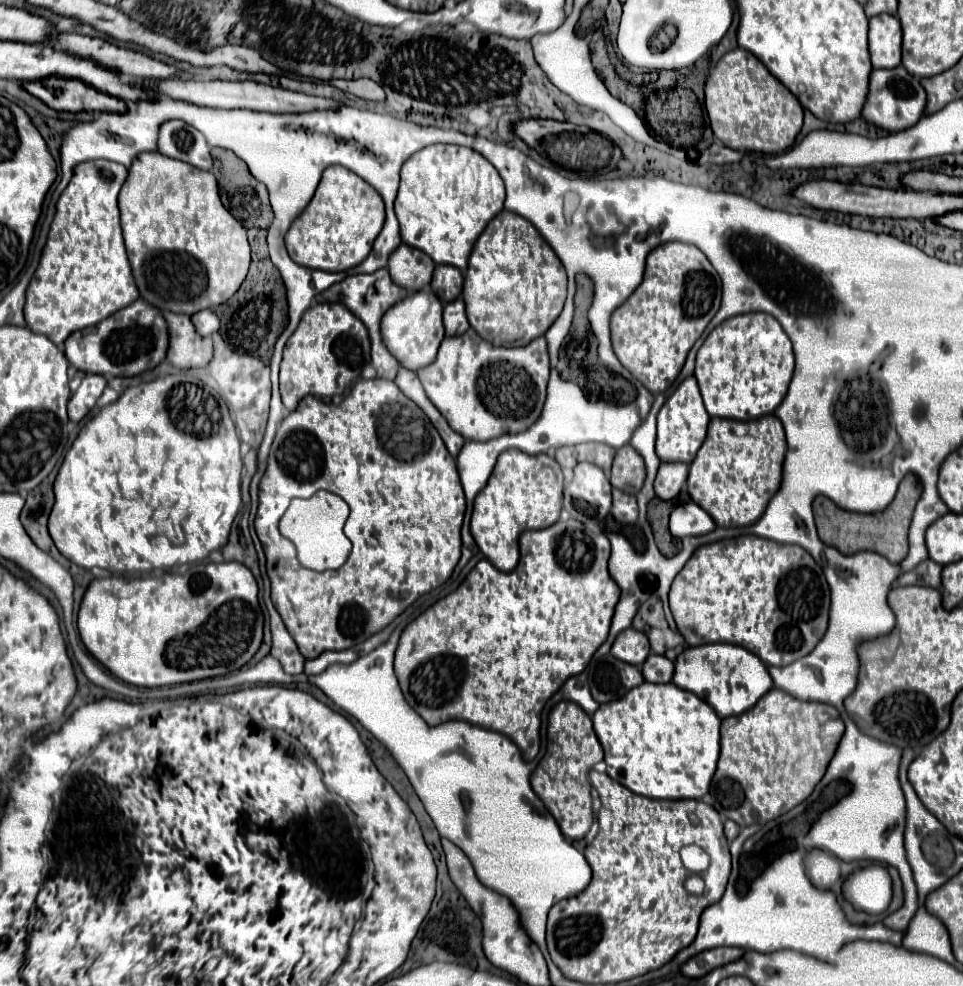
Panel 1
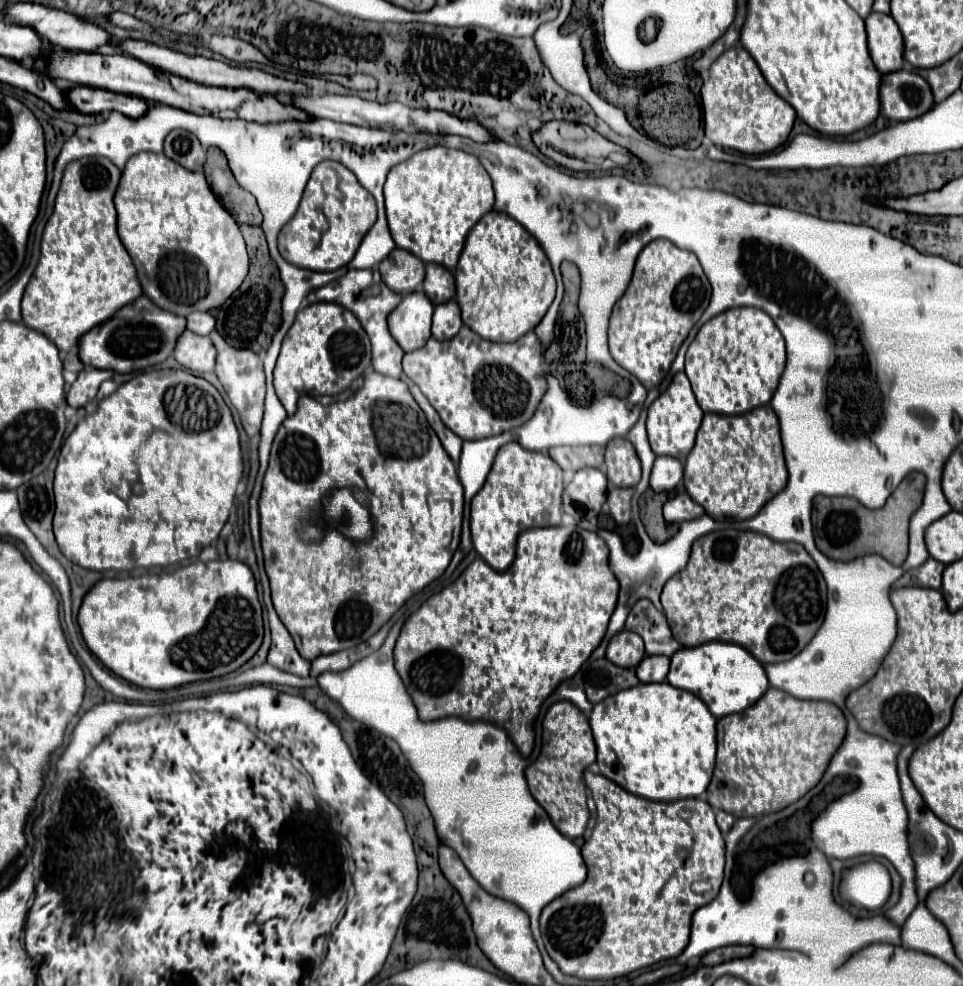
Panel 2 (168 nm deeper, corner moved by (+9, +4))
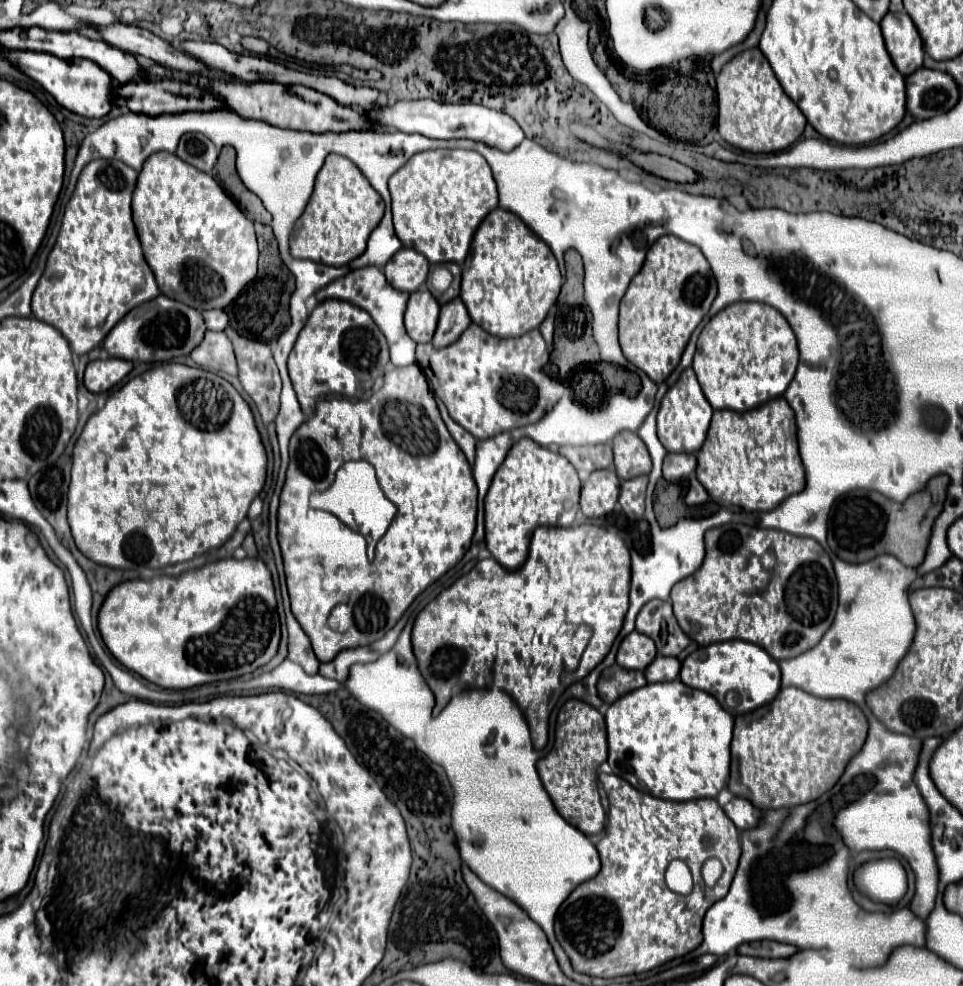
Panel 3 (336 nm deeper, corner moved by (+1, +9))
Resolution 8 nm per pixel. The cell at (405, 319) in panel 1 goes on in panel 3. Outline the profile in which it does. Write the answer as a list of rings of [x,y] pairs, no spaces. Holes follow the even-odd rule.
[[[427,289],[411,293],[405,311],[405,329],[415,343],[429,343],[433,339],[439,317],[439,303]]]

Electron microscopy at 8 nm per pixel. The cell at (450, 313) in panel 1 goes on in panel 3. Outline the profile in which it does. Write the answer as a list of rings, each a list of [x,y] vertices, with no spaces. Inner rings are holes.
[[[457,297],[455,301],[449,301],[441,307],[437,331],[433,337],[435,347],[447,347],[459,339],[459,335],[469,327],[471,317],[465,309],[465,303]]]

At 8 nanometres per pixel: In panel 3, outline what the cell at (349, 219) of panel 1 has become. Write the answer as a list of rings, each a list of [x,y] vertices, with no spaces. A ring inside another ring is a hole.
[[[327,155],[321,171],[317,173],[315,191],[293,227],[289,239],[291,255],[323,265],[347,265],[365,251],[365,243],[371,231],[379,225],[383,209],[383,199],[355,163],[341,155]]]

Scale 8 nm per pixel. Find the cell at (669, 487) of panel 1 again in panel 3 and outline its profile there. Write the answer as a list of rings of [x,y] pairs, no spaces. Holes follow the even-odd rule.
[[[667,453],[663,461],[663,477],[671,483],[689,477],[697,467],[697,459],[691,453]]]

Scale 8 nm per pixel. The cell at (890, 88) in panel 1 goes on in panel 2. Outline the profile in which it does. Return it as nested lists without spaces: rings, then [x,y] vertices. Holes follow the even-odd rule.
[[[899,70],[883,76],[881,114],[891,120],[913,120],[933,108],[931,86],[911,70]]]

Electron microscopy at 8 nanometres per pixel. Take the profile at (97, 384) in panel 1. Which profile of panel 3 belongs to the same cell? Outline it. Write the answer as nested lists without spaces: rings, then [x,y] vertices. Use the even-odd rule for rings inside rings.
[[[125,359],[91,361],[85,369],[85,387],[91,393],[105,393],[111,387],[115,387],[131,369],[133,369],[133,363]]]

